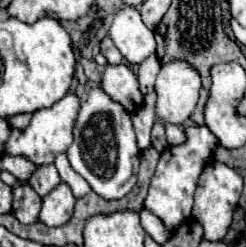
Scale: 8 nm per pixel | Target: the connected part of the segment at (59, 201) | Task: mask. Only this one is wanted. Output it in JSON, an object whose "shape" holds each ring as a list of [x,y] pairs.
{"shape":[[[60,183],[54,187],[44,199],[42,199],[42,209],[40,209],[40,223],[48,227],[60,227],[68,223],[68,213],[72,215],[74,211],[74,195],[66,183]]]}

